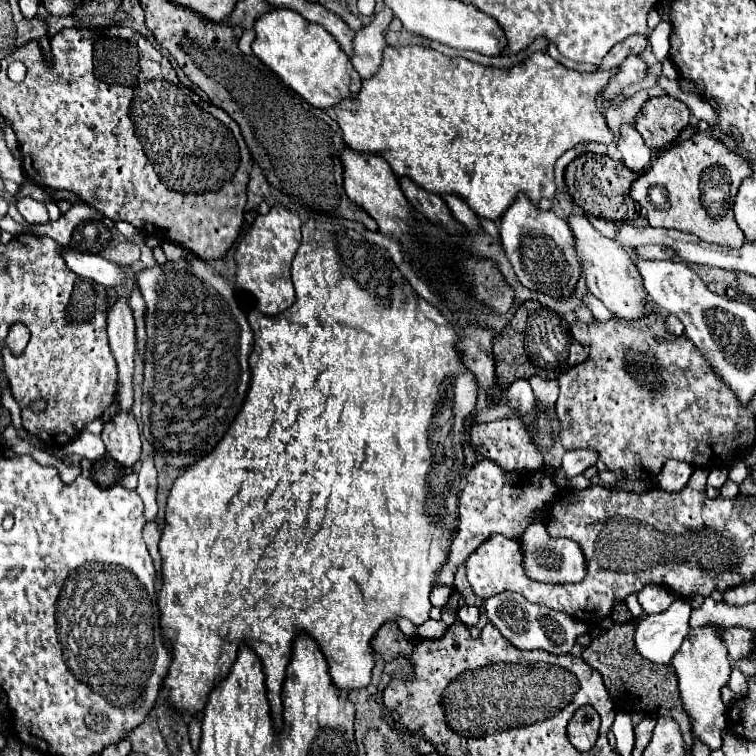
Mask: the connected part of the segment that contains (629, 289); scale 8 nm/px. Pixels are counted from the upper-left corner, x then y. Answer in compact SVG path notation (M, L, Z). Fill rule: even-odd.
M569 215L567 225L571 225L571 231L575 237L575 251L577 251L577 259L581 263L589 293L593 293L599 301L603 301L603 305L617 317L637 319L637 317L651 313L653 303L649 301L649 295L643 289L641 275L635 269L635 263L631 261L627 251L621 245L617 245L613 239L603 237L589 223L585 215Z

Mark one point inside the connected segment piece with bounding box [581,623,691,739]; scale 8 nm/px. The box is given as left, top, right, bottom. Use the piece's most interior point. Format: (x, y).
(636, 685)

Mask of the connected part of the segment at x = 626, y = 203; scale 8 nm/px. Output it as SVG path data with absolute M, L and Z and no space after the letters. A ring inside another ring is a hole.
M583 153L577 159L573 159L565 169L565 181L575 203L585 213L591 213L595 217L603 217L609 221L631 221L639 217L639 205L629 195L631 183L635 181L635 173L629 171L621 161L615 161L607 155Z

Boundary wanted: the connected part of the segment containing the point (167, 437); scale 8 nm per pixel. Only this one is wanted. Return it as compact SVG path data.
M191 259L167 265L155 265L135 275L147 303L147 355L143 383L143 435L157 453L163 453L173 467L189 467L205 457L225 435L241 411L249 389L249 353L253 349L253 331L247 315L235 299L235 285L215 275L205 261Z

